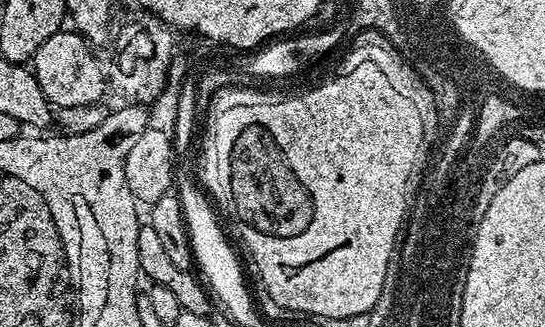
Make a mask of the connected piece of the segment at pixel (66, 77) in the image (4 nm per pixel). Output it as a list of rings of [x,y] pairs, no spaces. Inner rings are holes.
[[[70,29],[53,33],[40,45],[32,58],[31,70],[48,103],[56,109],[99,104],[108,89],[97,59],[90,53],[92,47],[82,35]]]

